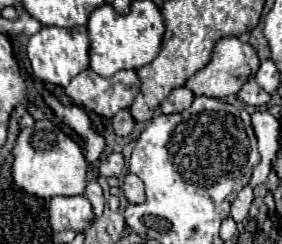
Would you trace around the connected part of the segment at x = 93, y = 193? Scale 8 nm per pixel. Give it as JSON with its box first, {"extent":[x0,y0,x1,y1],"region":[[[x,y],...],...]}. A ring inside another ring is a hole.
{"extent":[86,181,104,221],"region":[[[96,181],[88,183],[88,187],[86,187],[86,197],[88,197],[90,203],[92,203],[94,219],[98,221],[98,219],[102,217],[102,211],[104,211],[104,197],[102,197],[102,189],[100,189],[100,185],[98,185]]]}

